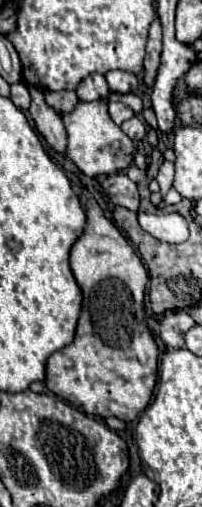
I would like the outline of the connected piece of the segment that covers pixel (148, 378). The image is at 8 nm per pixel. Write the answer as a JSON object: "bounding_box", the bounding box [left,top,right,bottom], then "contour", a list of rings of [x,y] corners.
{"bounding_box":[45,186,159,422],"contour":[[[85,186],[81,188],[81,198],[87,210],[87,226],[71,248],[71,270],[83,292],[83,310],[75,340],[47,360],[45,384],[85,414],[117,416],[133,422],[147,408],[157,382],[159,348],[143,312],[149,276],[139,256],[115,224],[107,220]]]}

